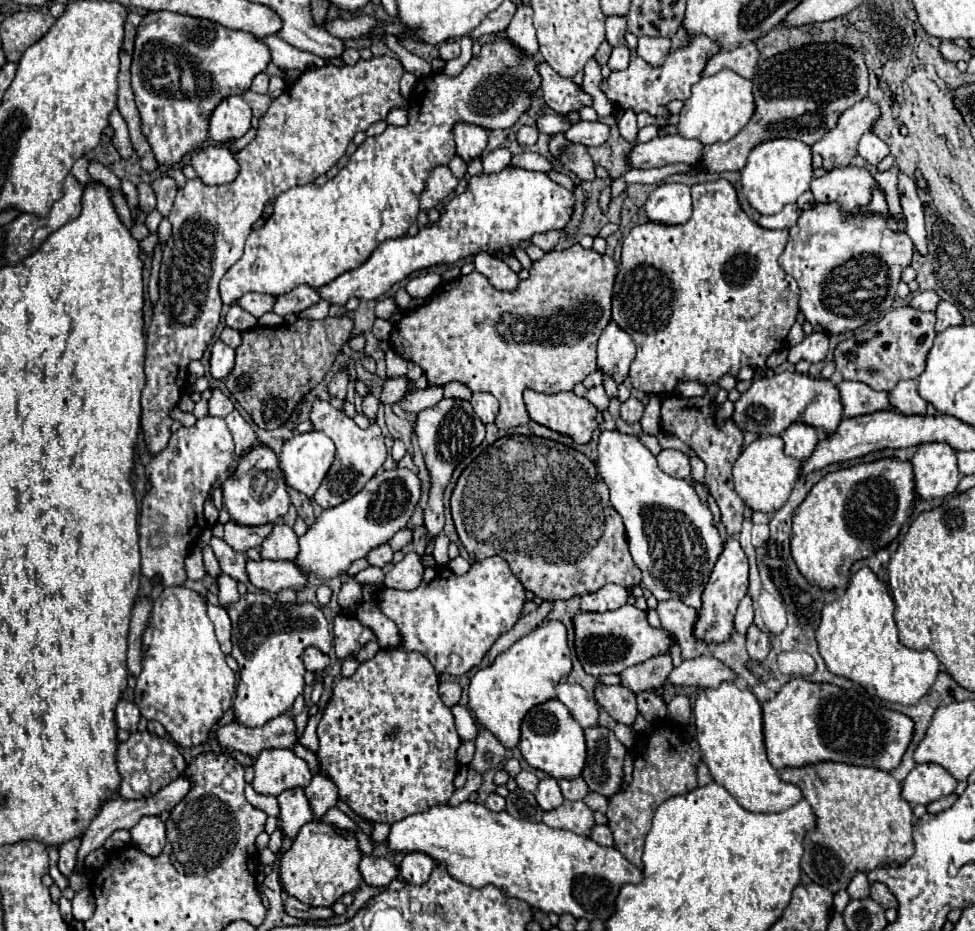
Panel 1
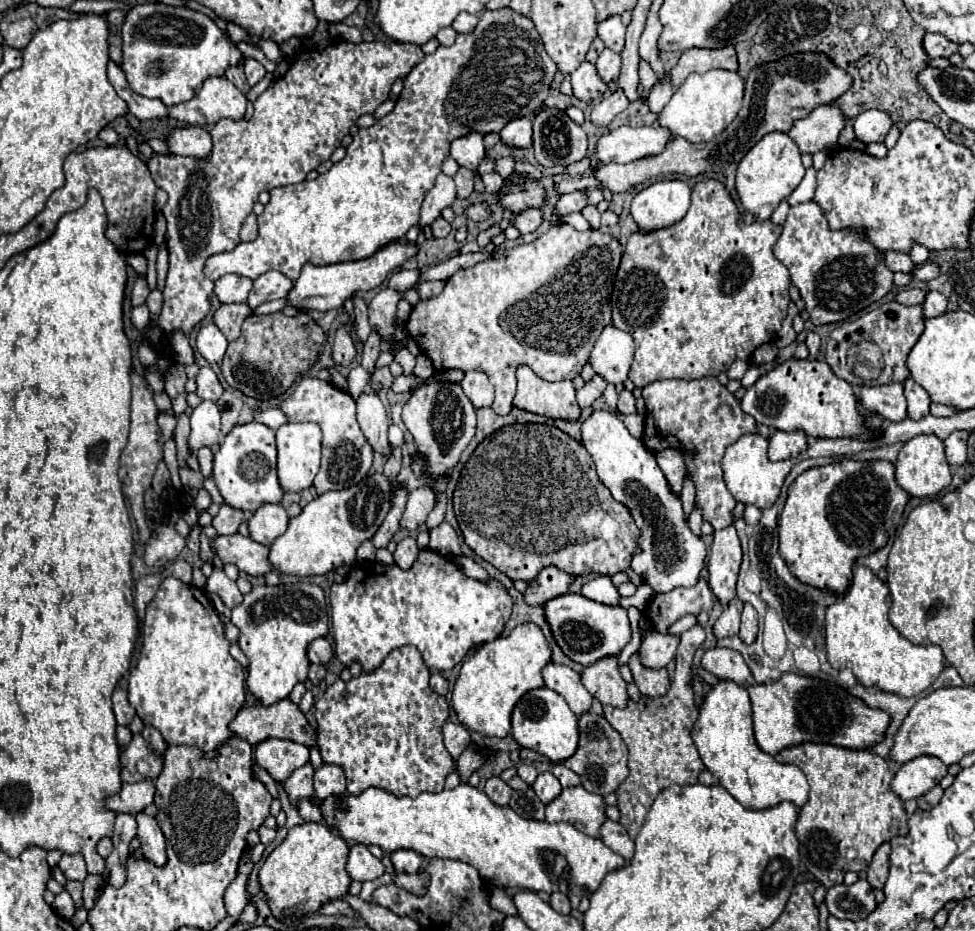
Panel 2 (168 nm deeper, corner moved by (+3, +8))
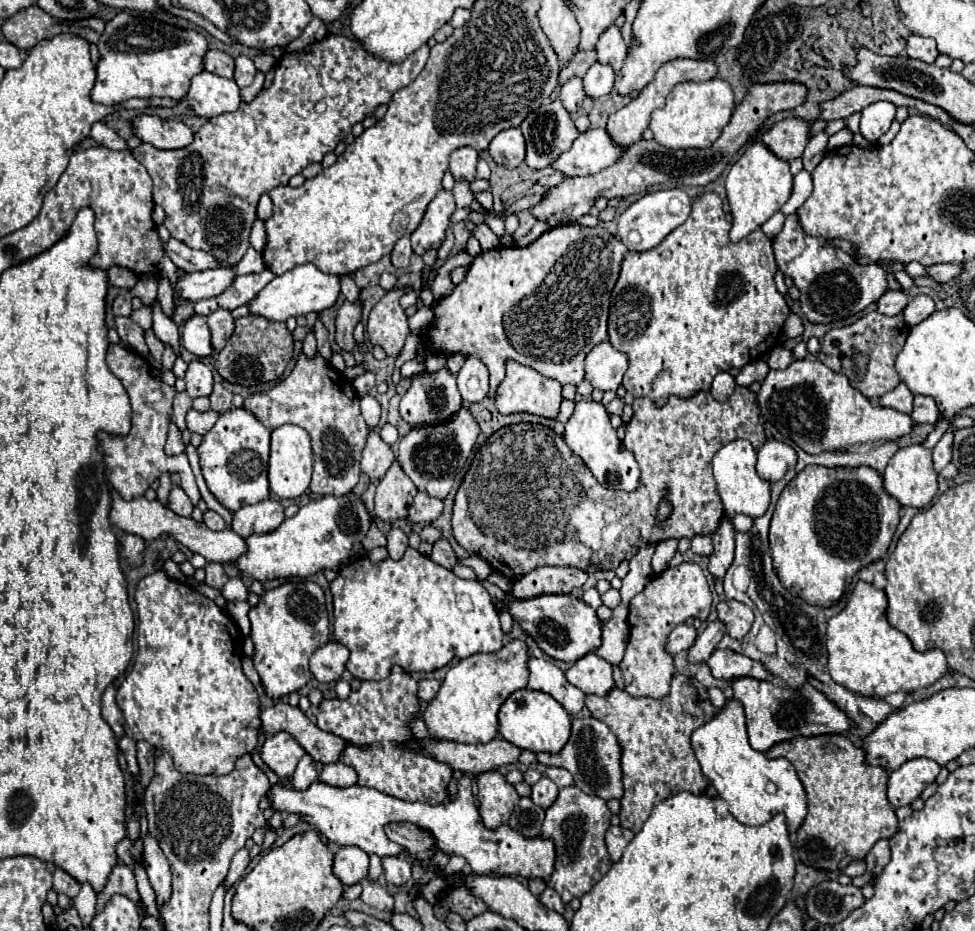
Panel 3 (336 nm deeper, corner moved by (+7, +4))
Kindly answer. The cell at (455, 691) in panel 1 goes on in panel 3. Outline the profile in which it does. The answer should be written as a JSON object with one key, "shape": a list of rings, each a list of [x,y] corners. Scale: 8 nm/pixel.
{"shape":[[[424,678],[418,682],[418,698],[420,700],[426,700],[426,702],[434,700],[438,690],[440,690],[440,682],[434,678]]]}

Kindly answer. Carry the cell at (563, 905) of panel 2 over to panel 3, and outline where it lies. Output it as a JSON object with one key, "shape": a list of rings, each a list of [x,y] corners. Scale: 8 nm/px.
{"shape":[[[546,888],[546,890],[542,892],[542,896],[540,896],[540,902],[542,902],[546,908],[550,908],[550,910],[554,910],[554,912],[558,912],[558,914],[564,912],[564,902],[560,900],[560,896],[558,896],[558,892],[556,892],[554,888]]]}

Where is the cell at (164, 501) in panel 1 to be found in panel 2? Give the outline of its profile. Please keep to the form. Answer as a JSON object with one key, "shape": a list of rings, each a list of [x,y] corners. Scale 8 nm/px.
{"shape":[[[200,402],[192,416],[192,432],[188,438],[188,446],[194,450],[188,458],[188,466],[198,470],[198,460],[196,460],[196,450],[202,446],[216,448],[220,440],[220,412],[214,402]]]}

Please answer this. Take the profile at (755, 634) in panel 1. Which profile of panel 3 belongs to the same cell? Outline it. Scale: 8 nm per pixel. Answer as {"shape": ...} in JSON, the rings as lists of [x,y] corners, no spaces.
{"shape":[[[736,600],[720,602],[718,604],[718,618],[726,624],[728,634],[736,640],[742,640],[750,632],[752,622],[754,622],[752,610],[746,604],[736,602]]]}

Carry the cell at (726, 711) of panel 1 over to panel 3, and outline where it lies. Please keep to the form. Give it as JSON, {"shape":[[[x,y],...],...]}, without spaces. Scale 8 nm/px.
{"shape":[[[730,698],[726,704],[716,710],[710,722],[702,724],[692,732],[692,748],[702,766],[704,776],[714,784],[718,796],[724,798],[730,806],[730,812],[736,820],[750,826],[760,826],[768,822],[774,814],[784,812],[790,832],[796,832],[806,816],[806,792],[786,758],[770,760],[764,754],[756,752],[748,744],[744,706]]]}

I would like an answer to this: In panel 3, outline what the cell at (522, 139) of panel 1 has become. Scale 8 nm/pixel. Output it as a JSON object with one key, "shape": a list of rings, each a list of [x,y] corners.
{"shape":[[[520,128],[502,130],[490,142],[488,152],[494,158],[494,162],[500,166],[506,166],[506,168],[520,166],[520,162],[524,162],[524,152],[526,152],[522,130]]]}

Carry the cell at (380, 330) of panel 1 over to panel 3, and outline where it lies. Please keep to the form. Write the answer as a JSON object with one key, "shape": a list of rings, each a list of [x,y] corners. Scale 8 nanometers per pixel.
{"shape":[[[368,370],[366,374],[360,374],[356,380],[354,380],[354,390],[356,390],[356,394],[358,396],[366,396],[368,394],[368,390],[372,388],[376,384],[376,378],[374,378],[374,374]]]}

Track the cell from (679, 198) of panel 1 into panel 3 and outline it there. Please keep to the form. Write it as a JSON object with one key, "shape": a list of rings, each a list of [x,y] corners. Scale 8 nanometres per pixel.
{"shape":[[[680,188],[650,192],[646,196],[642,196],[640,200],[636,200],[630,208],[626,208],[620,214],[620,218],[618,218],[618,236],[620,236],[620,240],[624,242],[624,246],[628,250],[636,250],[636,252],[650,250],[654,246],[658,246],[674,228],[678,228],[688,218],[690,206],[692,206],[690,196]]]}

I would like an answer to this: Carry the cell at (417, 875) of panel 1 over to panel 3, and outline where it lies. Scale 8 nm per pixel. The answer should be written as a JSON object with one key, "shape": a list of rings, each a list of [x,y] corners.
{"shape":[[[386,856],[382,864],[386,880],[394,886],[402,886],[412,878],[412,860],[406,856]]]}

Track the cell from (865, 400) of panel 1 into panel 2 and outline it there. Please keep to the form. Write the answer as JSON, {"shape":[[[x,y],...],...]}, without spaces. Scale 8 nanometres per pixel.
{"shape":[[[886,384],[860,388],[860,404],[868,414],[880,414],[890,422],[904,420],[906,414],[906,398],[904,384]]]}

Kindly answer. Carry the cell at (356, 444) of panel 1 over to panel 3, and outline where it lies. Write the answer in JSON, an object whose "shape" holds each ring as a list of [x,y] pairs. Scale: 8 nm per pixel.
{"shape":[[[302,354],[290,376],[286,376],[270,392],[246,398],[244,406],[270,430],[282,424],[298,424],[308,430],[314,452],[314,474],[310,482],[312,494],[344,496],[358,484],[368,428],[360,414],[358,396],[350,380],[328,366],[320,354],[314,360]]]}

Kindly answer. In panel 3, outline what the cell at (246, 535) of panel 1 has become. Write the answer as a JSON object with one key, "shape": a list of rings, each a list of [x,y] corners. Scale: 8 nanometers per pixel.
{"shape":[[[206,510],[206,512],[204,512],[204,524],[206,524],[210,530],[224,530],[224,528],[226,528],[224,520],[222,520],[216,512],[212,512],[212,510]]]}

